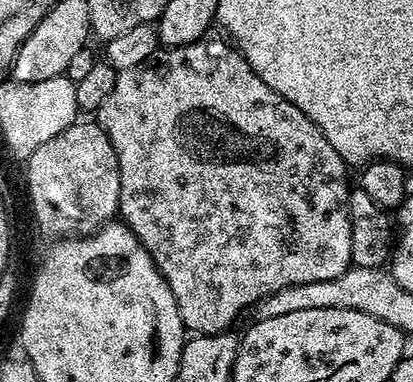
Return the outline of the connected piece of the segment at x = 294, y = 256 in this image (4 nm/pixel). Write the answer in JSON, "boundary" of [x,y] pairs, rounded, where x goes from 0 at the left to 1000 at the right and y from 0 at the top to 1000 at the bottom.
{"boundary":[[[489,99],[462,110],[453,120],[433,120],[431,126],[392,123],[373,147],[356,152],[356,162],[346,162],[337,173],[317,173],[317,183],[286,188],[269,246],[259,246],[259,259],[249,267],[249,277],[240,277],[230,296],[230,319],[259,351],[259,361],[274,366],[278,403],[288,414],[291,573],[332,615],[337,634],[346,634],[346,644],[366,665],[366,675],[380,691],[380,702],[395,717],[395,728],[414,749],[414,770],[424,770],[424,791],[433,801],[433,822],[438,825],[438,838],[448,846],[450,861],[460,872],[489,880],[557,866],[567,856],[564,846],[591,817],[596,825],[613,798],[625,796],[637,780],[666,770],[666,759],[685,759],[707,743],[821,728],[821,717],[831,717],[855,691],[855,571],[845,560],[850,490],[845,492],[845,471],[835,463],[840,432],[833,414],[811,393],[811,382],[801,382],[801,372],[792,372],[792,361],[782,361],[782,340],[772,340],[772,330],[763,330],[763,319],[753,319],[753,309],[743,309],[743,298],[734,298],[734,288],[724,288],[724,277],[695,267],[695,257],[685,257],[676,246],[666,246],[666,236],[656,236],[656,225],[646,225],[646,215],[637,215],[637,204],[627,204],[627,194],[617,194],[617,183],[608,183],[603,165],[586,152],[584,139],[574,134],[571,123],[552,102],[506,102]]]}

